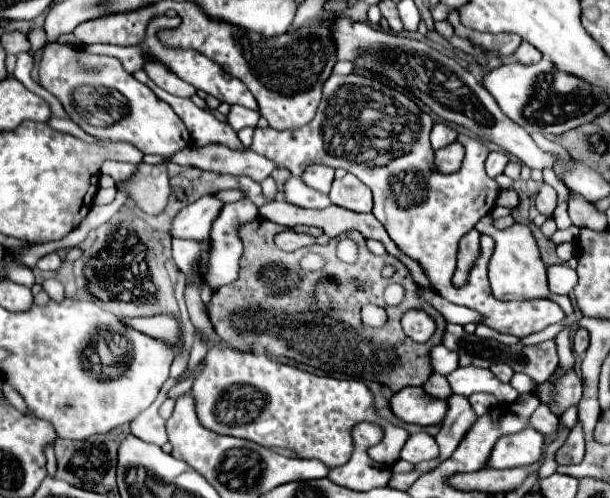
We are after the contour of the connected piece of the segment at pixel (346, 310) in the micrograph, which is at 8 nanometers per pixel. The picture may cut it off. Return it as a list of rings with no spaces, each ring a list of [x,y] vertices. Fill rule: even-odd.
[[[261,217],[239,229],[239,237],[245,245],[239,279],[231,283],[231,287],[215,291],[207,307],[217,335],[239,351],[253,351],[259,347],[277,361],[305,363],[327,375],[349,375],[379,381],[393,391],[409,385],[421,387],[433,373],[429,351],[431,347],[441,345],[447,321],[435,307],[419,297],[419,285],[413,281],[409,269],[391,255],[373,255],[359,231],[347,231],[331,239],[325,247],[313,245],[293,253],[285,253],[275,245],[273,239],[279,231],[283,231],[281,225]],[[343,237],[351,237],[359,243],[359,259],[355,265],[347,265],[335,257],[335,247]],[[305,253],[319,253],[327,261],[325,269],[319,273],[303,271],[299,267],[299,259]],[[385,265],[397,267],[395,275],[389,279],[381,275]],[[391,283],[401,283],[407,289],[407,297],[399,307],[387,307],[383,301],[383,291]],[[367,303],[387,307],[389,321],[379,329],[367,327],[361,321],[359,337],[359,313]],[[407,309],[425,309],[437,321],[437,331],[431,341],[415,343],[403,333],[401,315]]]

